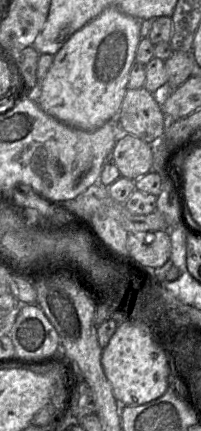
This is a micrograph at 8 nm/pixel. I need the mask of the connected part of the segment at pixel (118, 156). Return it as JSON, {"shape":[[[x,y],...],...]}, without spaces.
{"shape":[[[121,131],[111,152],[111,160],[122,177],[137,180],[153,169],[153,146],[132,134]]]}

